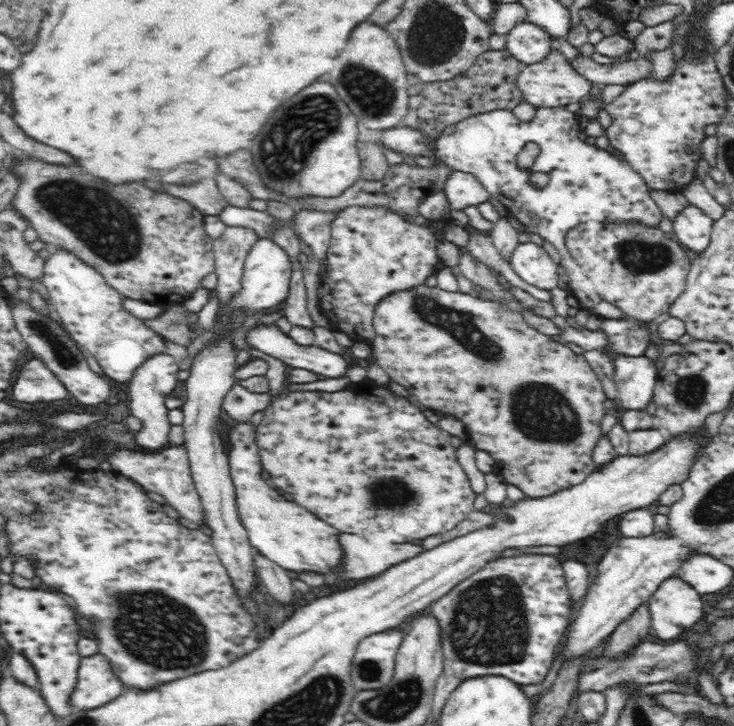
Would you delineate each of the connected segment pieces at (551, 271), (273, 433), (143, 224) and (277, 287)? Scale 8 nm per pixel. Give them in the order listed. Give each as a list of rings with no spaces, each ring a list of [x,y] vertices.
[[[531,240],[518,244],[510,256],[510,262],[513,270],[528,284],[542,290],[556,287],[558,265],[542,245],[533,243]]]
[[[368,380],[358,385],[358,389],[344,390],[336,392],[321,391],[301,391],[290,393],[287,396],[276,400],[272,405],[263,410],[263,418],[256,428],[256,444],[259,448],[261,456],[261,464],[263,469],[270,474],[272,482],[288,492],[294,494],[292,500],[296,504],[303,506],[307,511],[315,514],[320,520],[327,522],[330,526],[338,528],[348,534],[362,534],[364,530],[380,530],[384,528],[384,532],[388,534],[388,540],[394,544],[404,544],[410,540],[422,540],[427,536],[434,536],[448,532],[456,528],[460,522],[468,518],[468,514],[476,508],[476,494],[470,487],[470,481],[464,471],[464,468],[458,463],[457,449],[450,444],[450,435],[439,429],[437,424],[428,420],[424,411],[416,407],[410,398],[404,398],[395,394],[391,389],[376,384],[373,380]]]
[[[10,151],[8,156],[10,162],[8,166],[4,166],[11,172],[15,178],[20,181],[20,190],[11,203],[15,210],[22,218],[29,222],[29,226],[38,234],[38,240],[45,242],[47,245],[59,246],[62,249],[67,249],[74,257],[78,258],[87,266],[92,266],[94,270],[105,278],[105,281],[110,284],[114,290],[117,290],[123,298],[131,298],[134,300],[142,300],[154,305],[167,305],[169,303],[182,303],[186,300],[194,290],[198,288],[198,283],[207,274],[212,274],[216,270],[216,260],[214,255],[214,240],[212,240],[203,229],[204,213],[192,206],[191,202],[182,201],[182,199],[173,197],[172,194],[166,193],[162,188],[149,189],[146,185],[125,185],[114,186],[112,183],[103,182],[102,178],[90,176],[76,166],[54,165],[43,162],[36,158],[32,158],[17,151]]]
[[[268,237],[261,238],[252,246],[248,259],[245,261],[245,268],[242,274],[241,284],[244,284],[244,292],[240,298],[236,298],[236,306],[248,306],[254,310],[268,308],[288,298],[290,280],[292,280],[292,260],[287,250],[277,245]]]

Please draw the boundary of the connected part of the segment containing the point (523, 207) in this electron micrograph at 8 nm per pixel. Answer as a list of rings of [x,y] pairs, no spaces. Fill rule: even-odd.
[[[564,106],[556,108],[537,108],[537,117],[530,123],[521,122],[509,110],[496,110],[496,112],[486,112],[478,114],[473,118],[468,118],[456,125],[451,125],[435,142],[435,148],[430,151],[430,141],[424,139],[424,135],[408,127],[396,127],[388,130],[381,130],[381,136],[378,144],[388,146],[390,150],[396,150],[398,154],[409,156],[430,156],[435,154],[447,166],[454,171],[469,172],[484,184],[484,187],[491,193],[491,198],[499,200],[506,206],[509,214],[512,214],[524,224],[527,224],[531,230],[540,234],[543,240],[549,240],[556,248],[561,257],[561,265],[566,268],[570,277],[569,288],[572,301],[578,307],[587,309],[591,313],[607,318],[629,318],[622,310],[616,308],[613,304],[608,304],[593,288],[589,278],[583,272],[578,262],[573,259],[572,254],[566,248],[566,236],[572,228],[584,222],[600,222],[606,224],[619,220],[642,221],[652,228],[658,226],[662,218],[660,208],[650,197],[650,191],[647,191],[647,185],[643,178],[634,171],[628,162],[618,159],[618,154],[611,150],[598,150],[594,146],[584,144],[578,138],[578,130],[582,130],[583,124],[577,114],[570,113],[564,109]],[[528,142],[536,142],[542,149],[540,155],[530,168],[522,170],[518,167],[518,154],[524,150]],[[542,172],[548,176],[548,184],[538,188],[532,184],[530,176]]]

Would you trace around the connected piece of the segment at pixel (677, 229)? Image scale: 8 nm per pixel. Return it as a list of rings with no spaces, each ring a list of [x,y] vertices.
[[[688,203],[676,218],[673,218],[674,236],[686,248],[702,253],[709,245],[714,222],[715,220],[706,215],[702,209]]]

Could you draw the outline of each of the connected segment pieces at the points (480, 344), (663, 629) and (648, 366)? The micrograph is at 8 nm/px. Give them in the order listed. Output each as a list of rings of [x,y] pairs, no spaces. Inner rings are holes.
[[[416,285],[411,289],[399,290],[384,297],[375,306],[372,328],[374,339],[370,345],[373,358],[391,380],[405,386],[410,396],[416,396],[422,404],[430,404],[428,408],[432,408],[433,411],[444,412],[444,415],[454,416],[462,421],[466,434],[470,434],[470,439],[478,444],[475,448],[487,452],[494,459],[496,474],[501,475],[506,483],[518,487],[526,497],[548,496],[559,490],[576,486],[584,482],[584,479],[595,469],[596,463],[592,459],[592,452],[603,435],[600,424],[606,414],[604,402],[607,396],[604,387],[584,355],[575,354],[566,345],[554,341],[554,337],[536,330],[524,319],[520,311],[512,310],[498,300],[481,299],[470,293],[446,292],[438,287]]]
[[[674,574],[662,581],[647,603],[652,614],[650,630],[662,640],[679,639],[692,634],[705,618],[705,612],[702,612],[702,597],[694,586],[680,578],[680,574]]]
[[[614,353],[614,380],[618,387],[618,404],[627,409],[646,408],[653,400],[657,375],[654,360],[646,355]]]

